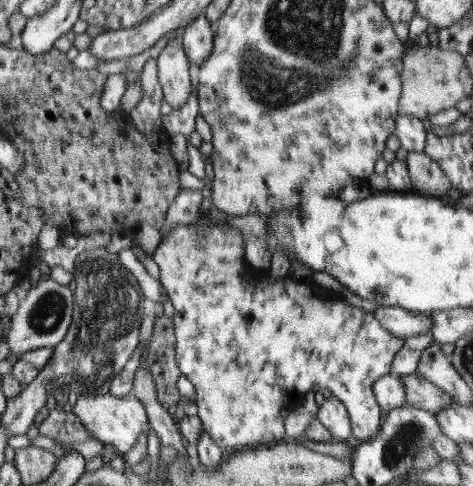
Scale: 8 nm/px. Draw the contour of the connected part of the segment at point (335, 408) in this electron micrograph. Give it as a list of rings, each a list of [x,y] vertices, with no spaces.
[[[332,396],[318,407],[317,419],[330,431],[333,440],[351,440],[352,422],[346,407]]]

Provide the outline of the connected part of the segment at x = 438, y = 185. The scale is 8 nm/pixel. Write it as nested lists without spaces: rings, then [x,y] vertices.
[[[424,151],[409,152],[405,162],[412,180],[412,193],[438,197],[452,187],[452,181],[430,154],[427,155]]]

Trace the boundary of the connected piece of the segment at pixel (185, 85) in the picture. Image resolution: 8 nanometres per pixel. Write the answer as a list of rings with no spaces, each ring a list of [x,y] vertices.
[[[175,38],[168,42],[156,59],[158,80],[163,88],[163,100],[173,110],[186,104],[191,93],[190,68],[183,44]]]

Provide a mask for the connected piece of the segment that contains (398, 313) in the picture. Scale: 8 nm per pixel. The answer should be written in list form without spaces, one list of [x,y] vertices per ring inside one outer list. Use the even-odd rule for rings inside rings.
[[[378,307],[376,320],[400,338],[432,334],[432,316],[429,313],[412,312],[402,307]]]

